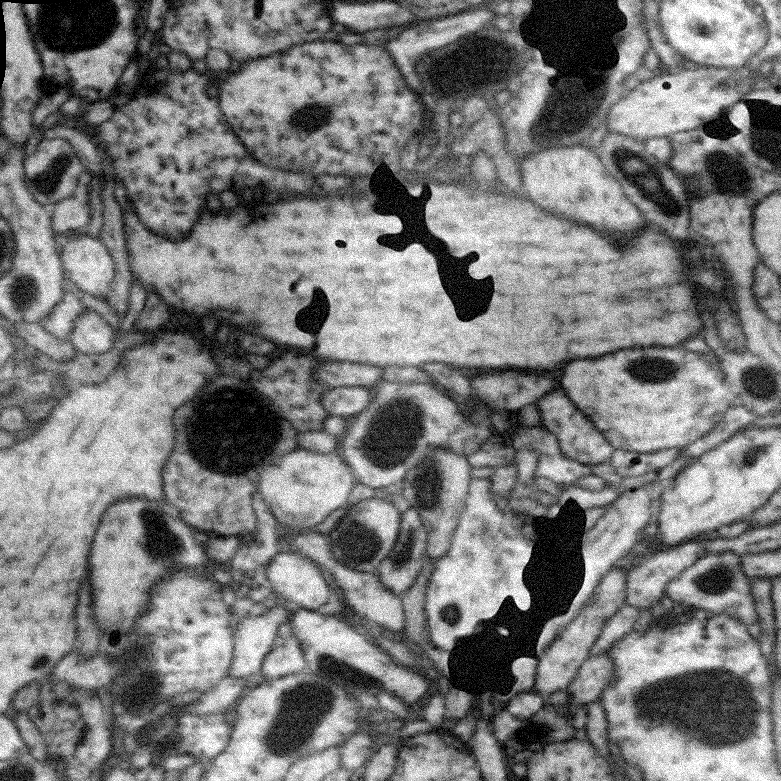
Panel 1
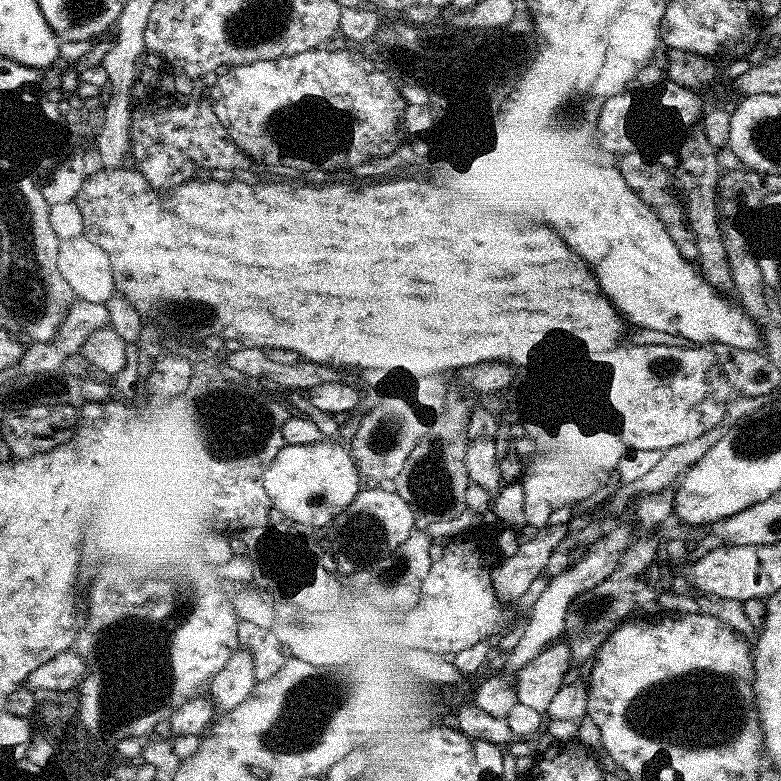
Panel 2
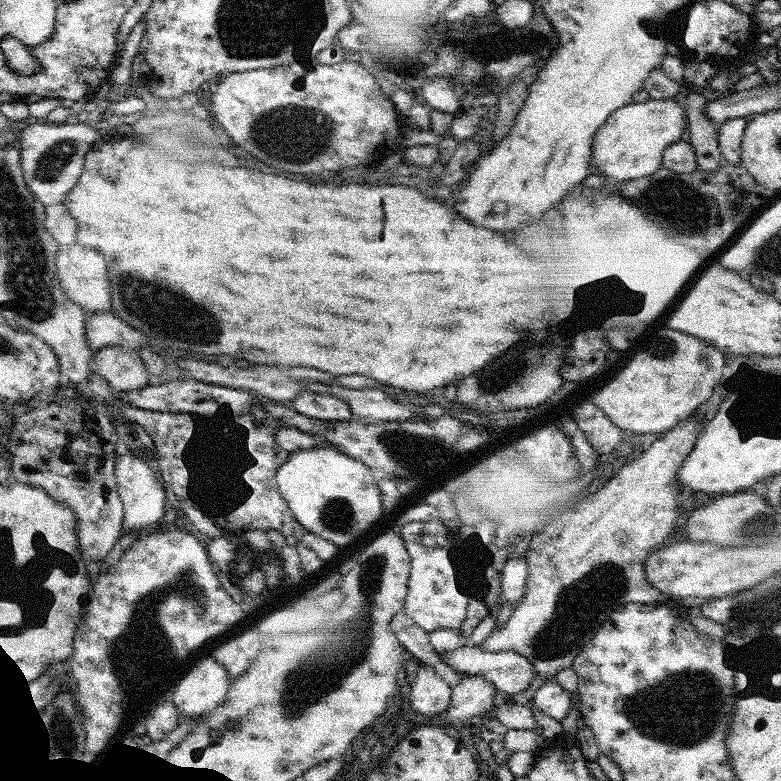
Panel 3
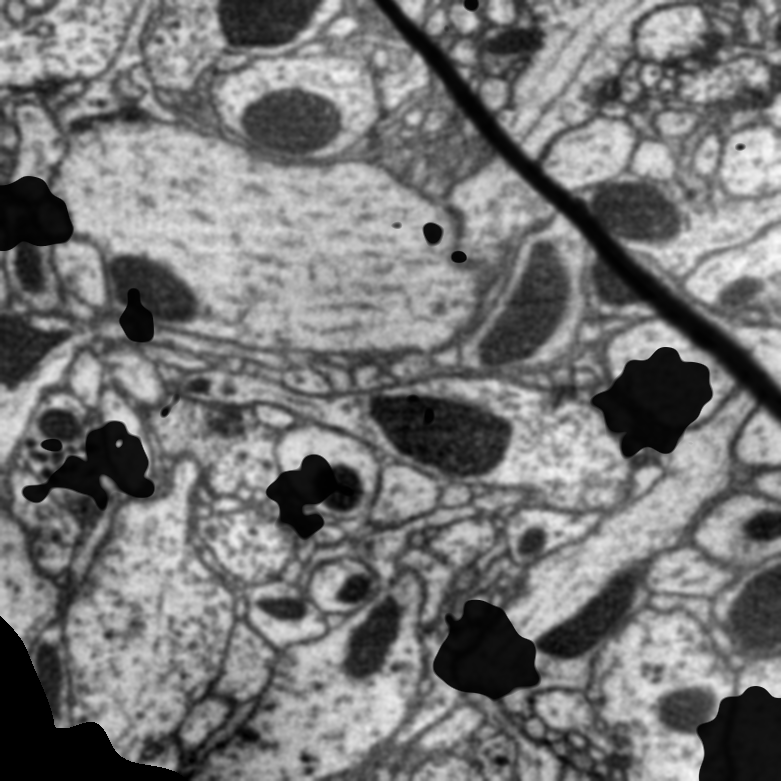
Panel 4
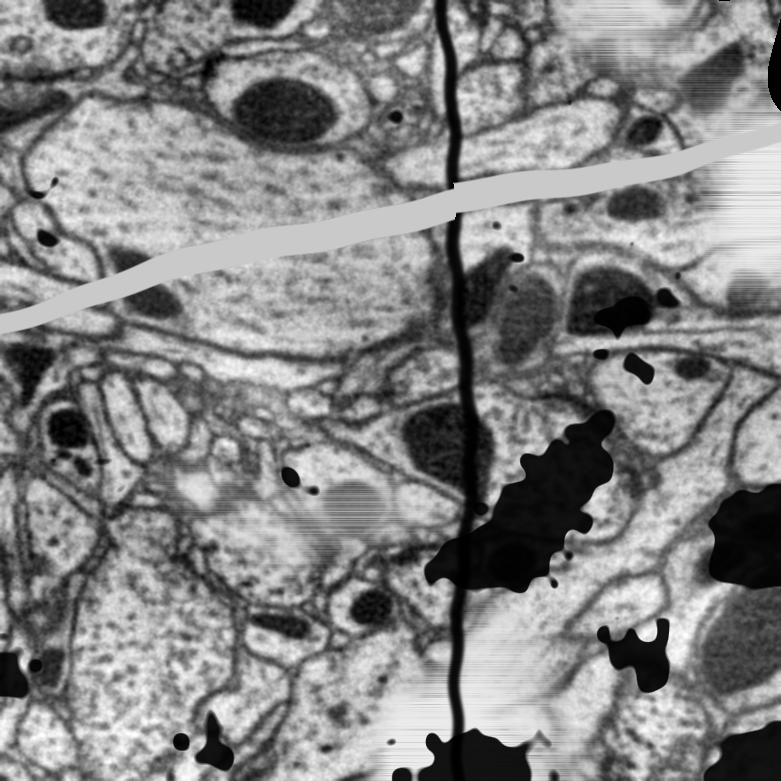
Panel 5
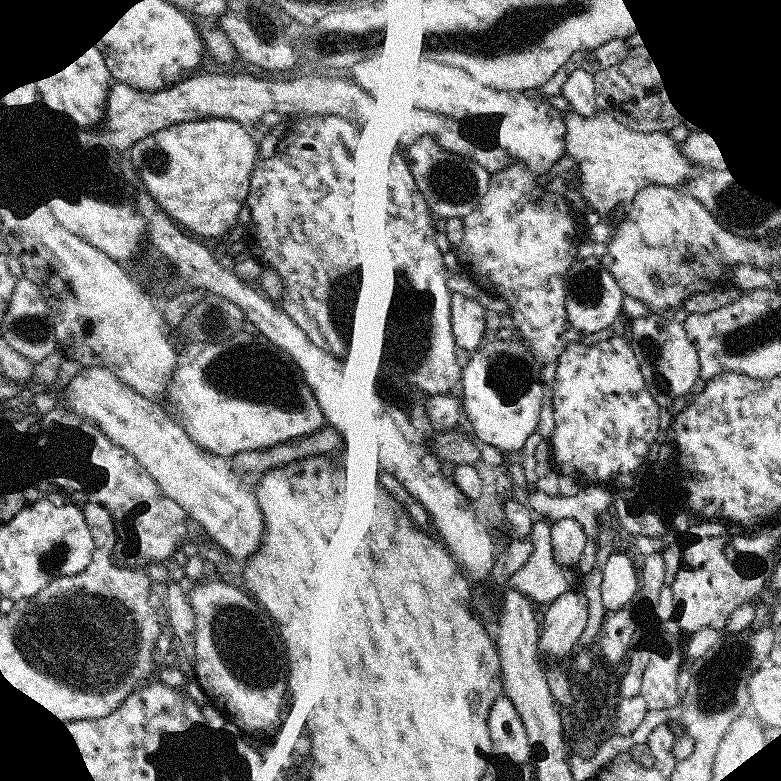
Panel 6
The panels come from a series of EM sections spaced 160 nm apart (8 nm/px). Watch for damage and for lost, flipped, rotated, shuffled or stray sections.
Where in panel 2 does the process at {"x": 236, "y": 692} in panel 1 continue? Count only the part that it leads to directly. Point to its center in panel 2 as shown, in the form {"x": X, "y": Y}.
{"x": 190, "y": 720}

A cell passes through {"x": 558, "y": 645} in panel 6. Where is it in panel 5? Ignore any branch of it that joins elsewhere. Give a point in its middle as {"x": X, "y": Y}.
{"x": 124, "y": 414}

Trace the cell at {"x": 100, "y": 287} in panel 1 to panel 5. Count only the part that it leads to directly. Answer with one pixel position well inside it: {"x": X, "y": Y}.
{"x": 74, "y": 260}

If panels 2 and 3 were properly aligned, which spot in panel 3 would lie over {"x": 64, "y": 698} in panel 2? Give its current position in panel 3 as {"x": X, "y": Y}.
{"x": 77, "y": 713}

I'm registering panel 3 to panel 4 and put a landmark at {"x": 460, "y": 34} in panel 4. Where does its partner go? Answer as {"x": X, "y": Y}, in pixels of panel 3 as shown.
{"x": 489, "y": 26}

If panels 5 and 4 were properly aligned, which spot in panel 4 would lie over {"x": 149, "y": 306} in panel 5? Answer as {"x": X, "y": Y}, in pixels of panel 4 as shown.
{"x": 144, "y": 290}

